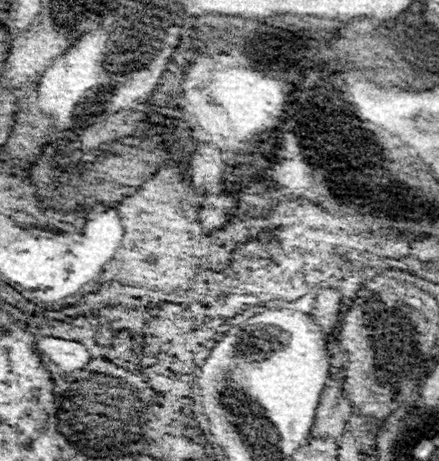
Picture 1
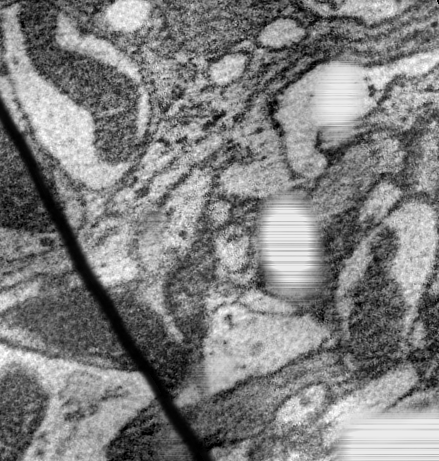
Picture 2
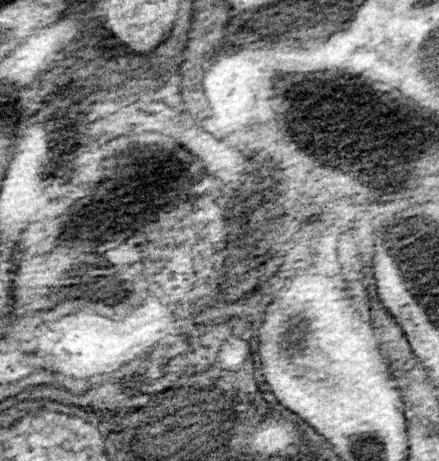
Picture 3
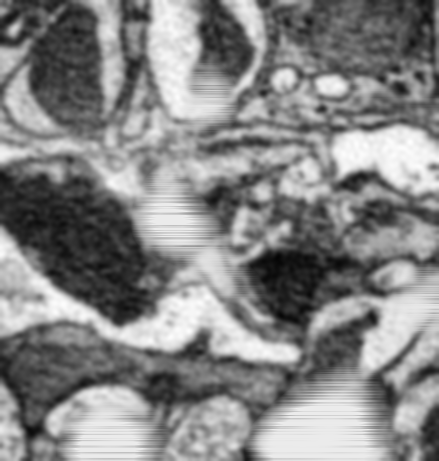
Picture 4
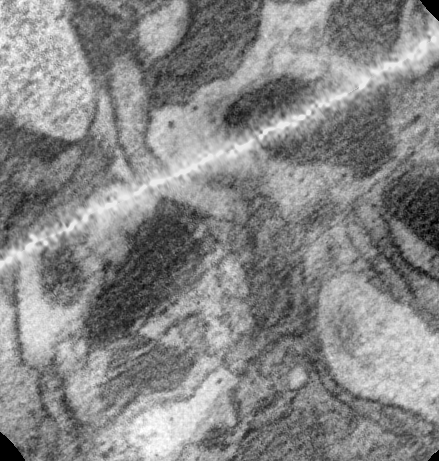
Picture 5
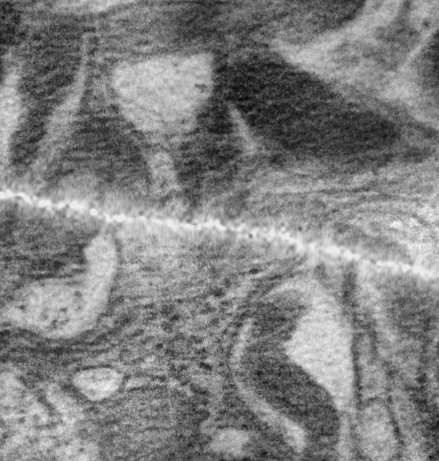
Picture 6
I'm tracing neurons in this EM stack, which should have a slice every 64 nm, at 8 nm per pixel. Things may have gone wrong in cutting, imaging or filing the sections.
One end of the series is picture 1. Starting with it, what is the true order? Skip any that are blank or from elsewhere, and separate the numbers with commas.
1, 6, 2, 4, 3, 5

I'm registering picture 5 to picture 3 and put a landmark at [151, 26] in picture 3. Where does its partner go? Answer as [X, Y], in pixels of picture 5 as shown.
[74, 112]

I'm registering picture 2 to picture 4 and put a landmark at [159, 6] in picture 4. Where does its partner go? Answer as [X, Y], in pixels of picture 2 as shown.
[32, 95]

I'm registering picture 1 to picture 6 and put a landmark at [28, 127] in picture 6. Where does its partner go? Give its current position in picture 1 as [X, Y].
[91, 101]

